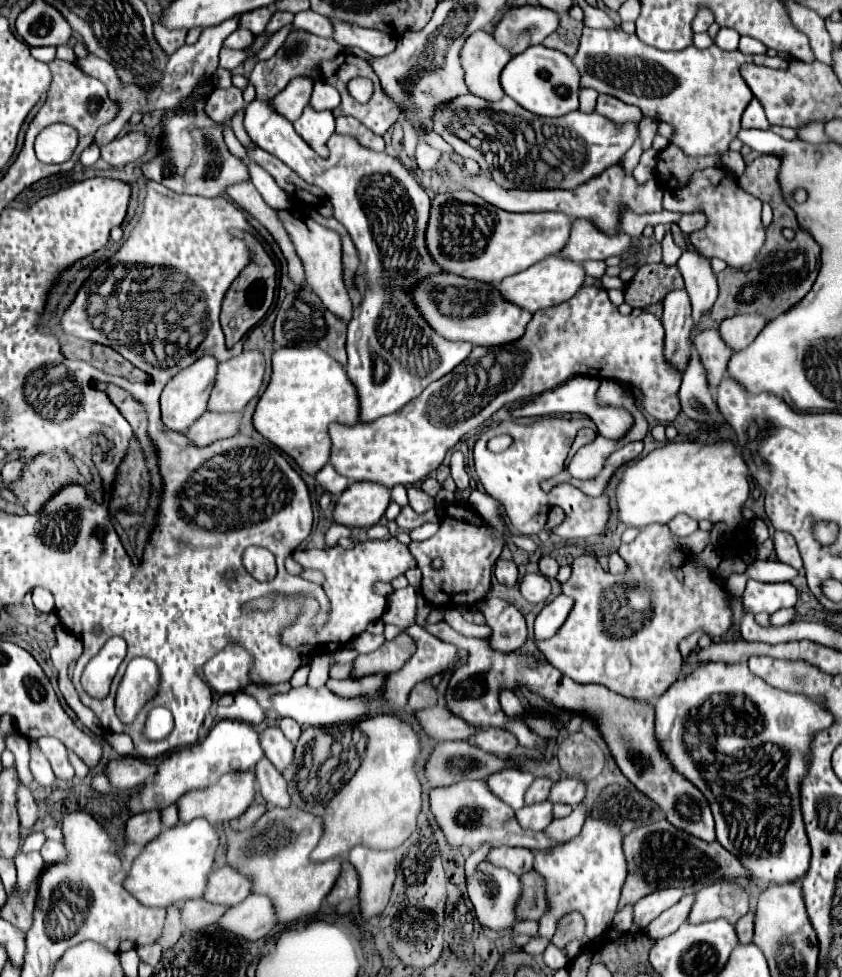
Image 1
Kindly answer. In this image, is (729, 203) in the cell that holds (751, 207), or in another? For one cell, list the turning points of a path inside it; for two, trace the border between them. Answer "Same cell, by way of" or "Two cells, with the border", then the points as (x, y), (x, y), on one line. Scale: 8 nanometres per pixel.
Same cell, by way of (740, 208)

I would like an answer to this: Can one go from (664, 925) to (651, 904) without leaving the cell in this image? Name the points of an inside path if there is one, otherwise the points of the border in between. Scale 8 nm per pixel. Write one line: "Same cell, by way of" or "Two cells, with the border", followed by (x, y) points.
Two cells, with the border (644, 930), (649, 924), (652, 924), (656, 917), (659, 917), (664, 911), (679, 903), (680, 899), (683, 899), (683, 896), (688, 891)

